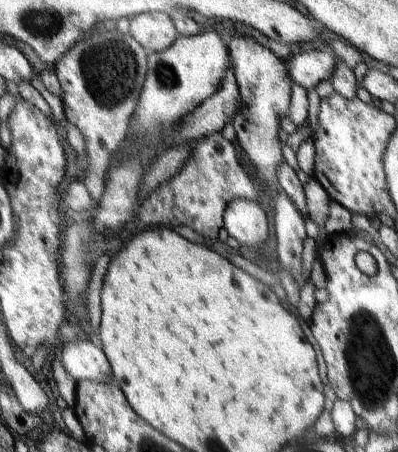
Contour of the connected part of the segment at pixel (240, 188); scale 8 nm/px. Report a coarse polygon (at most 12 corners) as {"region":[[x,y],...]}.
{"region":[[195,140],[186,163],[138,205],[141,227],[219,239],[228,203],[258,202],[238,145]]}

